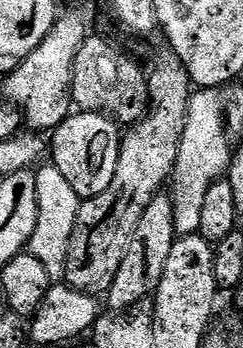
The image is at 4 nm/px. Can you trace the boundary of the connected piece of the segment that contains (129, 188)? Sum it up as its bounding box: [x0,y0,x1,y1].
[66,47,193,295]

